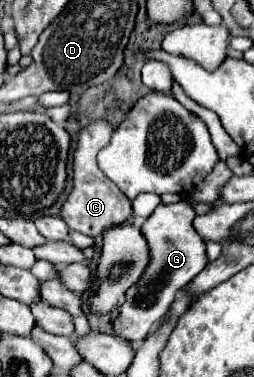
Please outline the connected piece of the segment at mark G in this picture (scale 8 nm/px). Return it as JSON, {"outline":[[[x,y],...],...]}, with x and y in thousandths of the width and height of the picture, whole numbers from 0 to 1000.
{"outline":[[[705,533],[681,544],[626,538],[594,576],[563,592],[555,613],[587,645],[594,692],[563,735],[500,772],[492,804],[469,814],[476,830],[445,857],[461,894],[524,910],[563,905],[571,889],[587,889],[587,878],[610,867],[610,857],[665,825],[673,804],[697,788],[697,772],[728,761],[783,719],[807,714],[807,645],[752,597],[768,570],[776,565],[744,533]]]}

